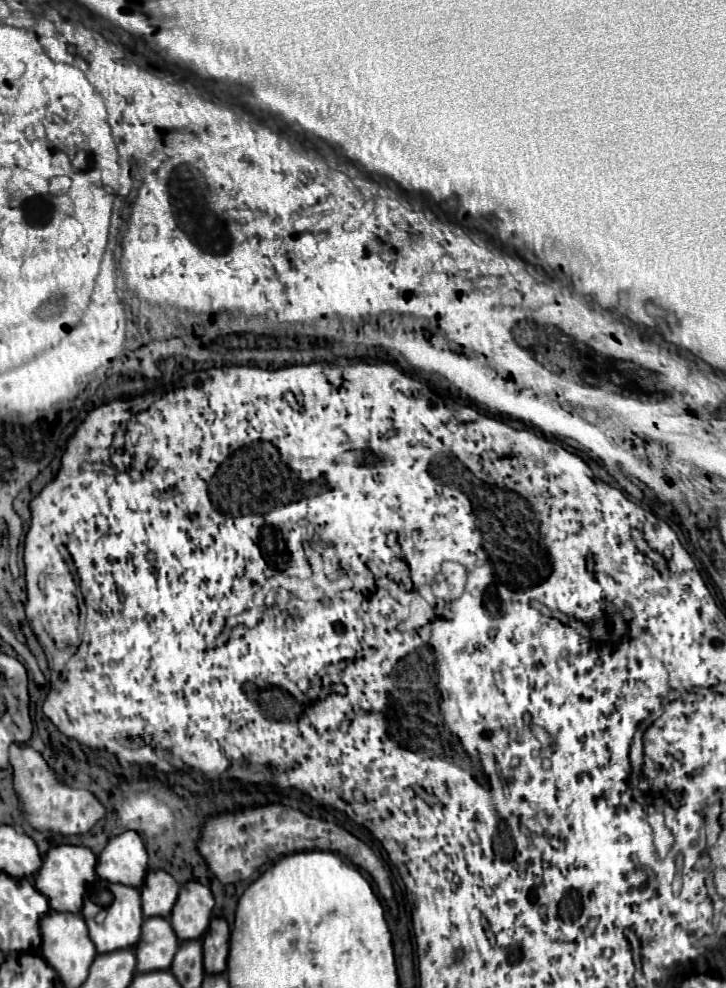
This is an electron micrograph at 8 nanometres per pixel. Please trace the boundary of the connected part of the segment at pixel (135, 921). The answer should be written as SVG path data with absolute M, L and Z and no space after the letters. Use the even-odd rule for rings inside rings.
M97 879L83 897L81 915L87 921L89 937L97 945L97 953L111 953L113 949L131 949L133 945L137 945L141 937L141 925L143 925L141 897L139 891L133 887ZM97 917L103 917L103 921L95 921Z

